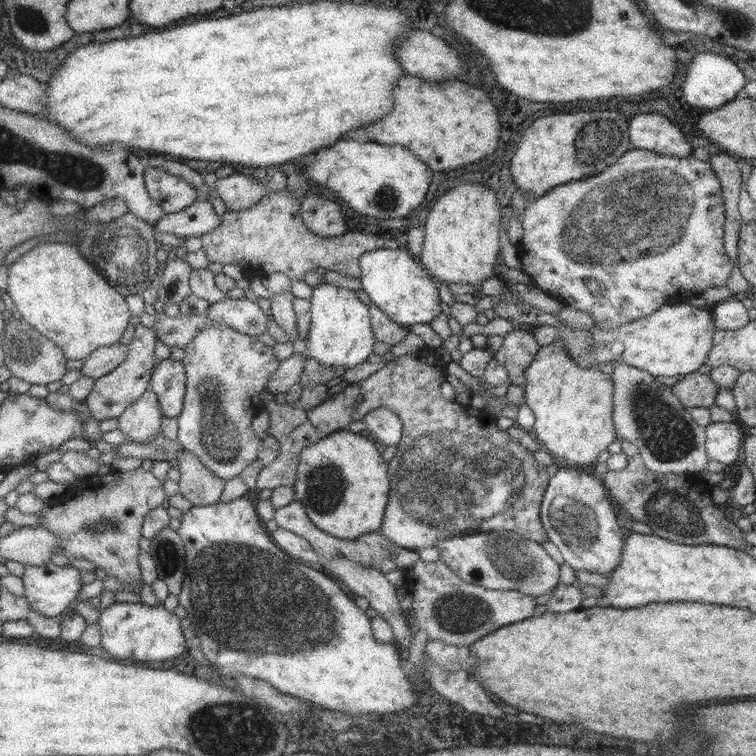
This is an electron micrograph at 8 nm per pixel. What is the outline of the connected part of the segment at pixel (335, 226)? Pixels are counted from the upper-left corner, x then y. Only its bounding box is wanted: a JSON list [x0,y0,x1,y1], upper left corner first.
[301,194,348,238]

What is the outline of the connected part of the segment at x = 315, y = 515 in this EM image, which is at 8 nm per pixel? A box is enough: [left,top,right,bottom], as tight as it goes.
[293,429,391,540]

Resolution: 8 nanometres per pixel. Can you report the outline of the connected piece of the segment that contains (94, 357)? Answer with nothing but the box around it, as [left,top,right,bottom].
[80,343,128,379]

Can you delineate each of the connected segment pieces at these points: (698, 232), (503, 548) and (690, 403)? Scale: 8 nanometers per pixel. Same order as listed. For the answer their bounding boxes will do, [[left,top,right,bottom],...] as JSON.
[[517,149,733,330],[436,530,560,597],[671,371,720,409]]

